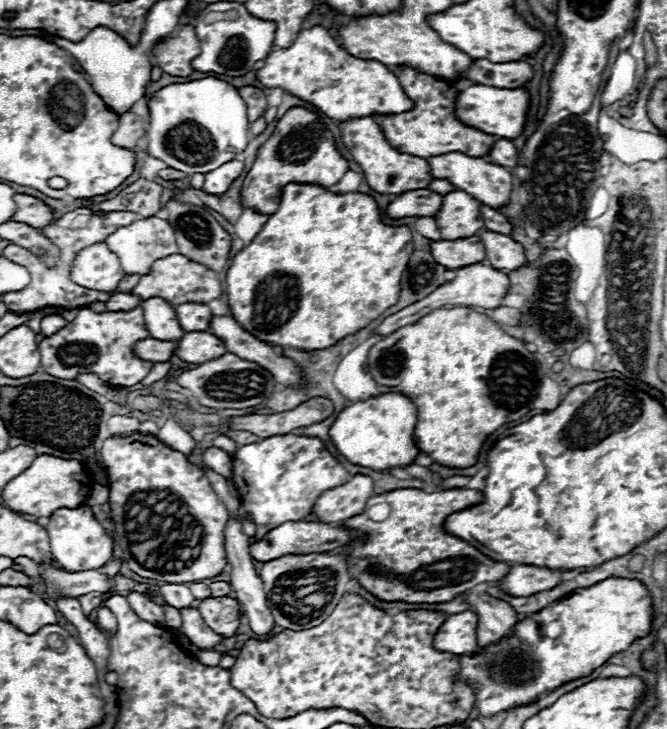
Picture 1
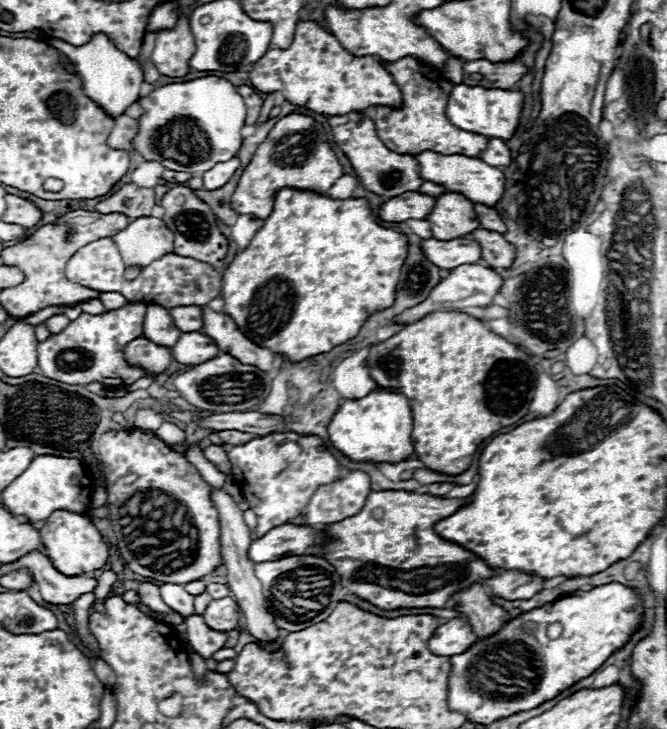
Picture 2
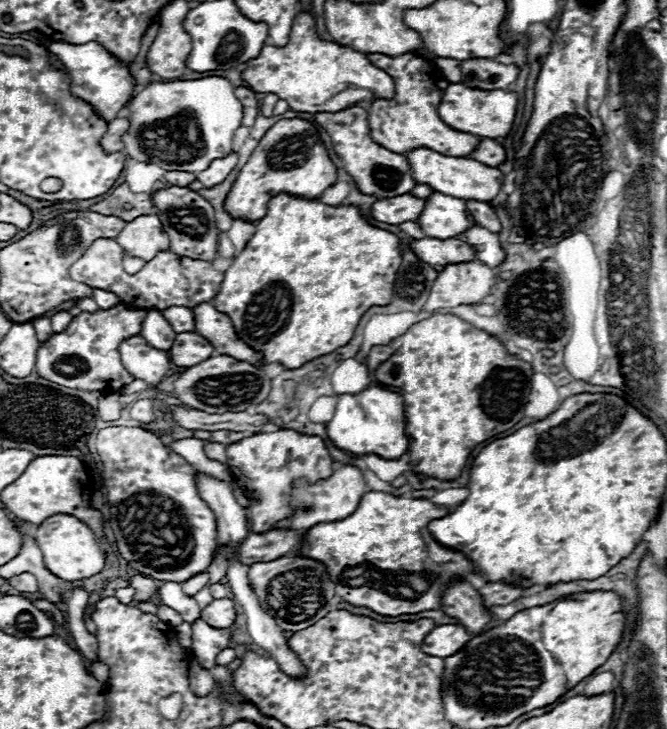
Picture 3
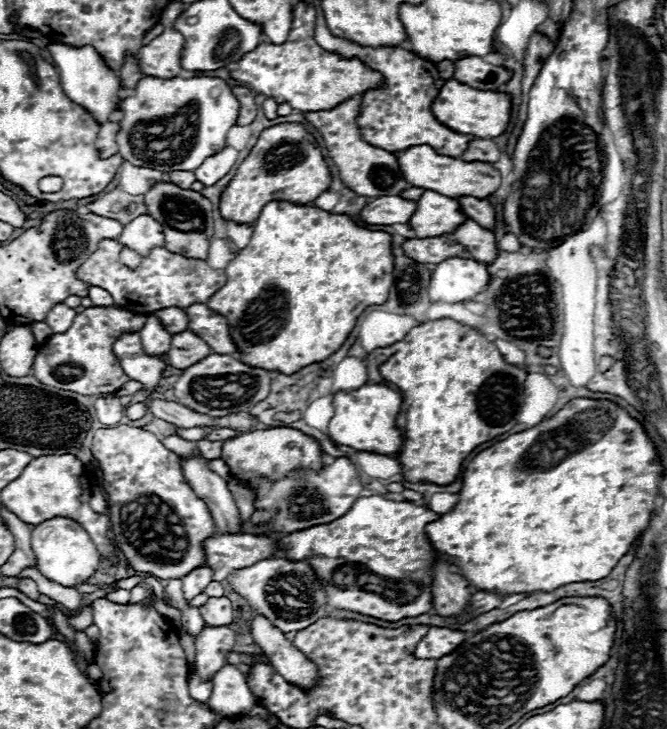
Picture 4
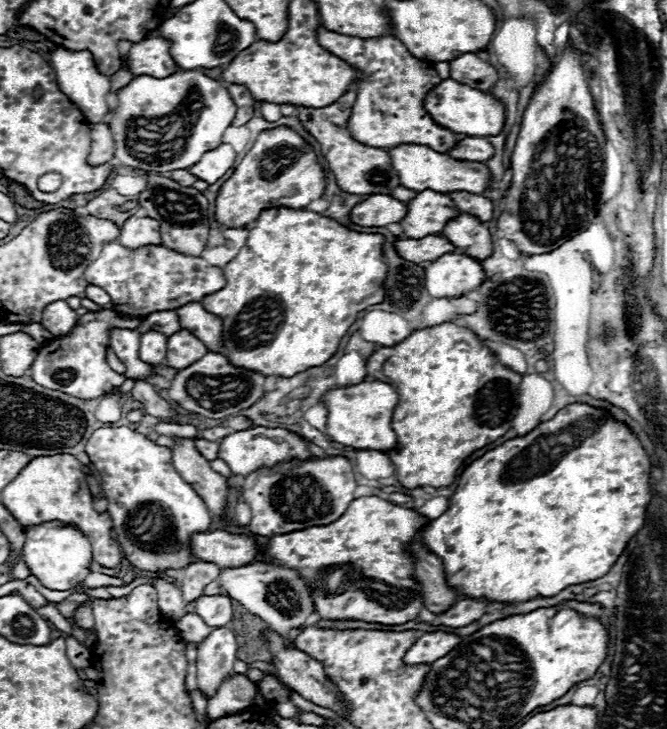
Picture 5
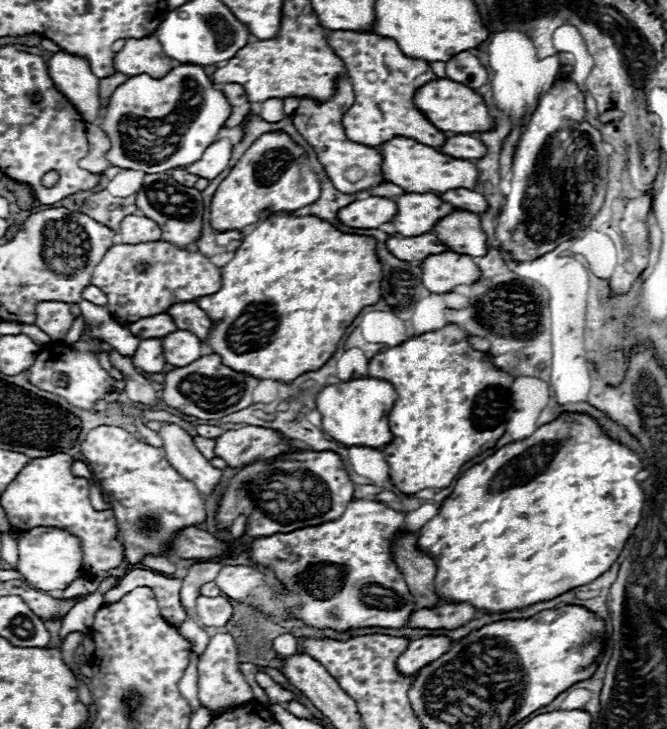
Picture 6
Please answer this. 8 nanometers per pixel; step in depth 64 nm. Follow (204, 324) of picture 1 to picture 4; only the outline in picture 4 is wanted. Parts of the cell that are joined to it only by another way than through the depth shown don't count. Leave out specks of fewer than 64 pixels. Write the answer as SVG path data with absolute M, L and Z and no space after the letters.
M164 308L164 310L158 310L156 316L164 322L164 328L172 334L178 334L180 330L188 330L188 314L182 310L182 308Z

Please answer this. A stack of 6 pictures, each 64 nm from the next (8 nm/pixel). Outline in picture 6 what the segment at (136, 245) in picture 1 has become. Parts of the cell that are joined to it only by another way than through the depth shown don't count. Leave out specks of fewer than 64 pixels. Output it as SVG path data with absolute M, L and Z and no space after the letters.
M130 214L120 224L118 240L122 244L142 244L142 242L156 242L156 240L160 240L160 234L162 234L160 226L156 222L152 222L150 218Z

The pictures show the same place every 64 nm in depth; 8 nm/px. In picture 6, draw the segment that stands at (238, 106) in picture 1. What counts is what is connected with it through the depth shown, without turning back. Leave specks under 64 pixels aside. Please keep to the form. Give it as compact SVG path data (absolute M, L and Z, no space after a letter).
M180 64L172 68L164 78L152 78L148 74L138 74L120 84L110 96L110 104L104 110L102 130L108 134L112 148L108 150L108 160L114 166L126 170L142 170L146 174L158 174L172 168L184 168L202 158L204 150L218 140L218 132L224 128L232 106L224 98L212 80L206 76L202 66Z

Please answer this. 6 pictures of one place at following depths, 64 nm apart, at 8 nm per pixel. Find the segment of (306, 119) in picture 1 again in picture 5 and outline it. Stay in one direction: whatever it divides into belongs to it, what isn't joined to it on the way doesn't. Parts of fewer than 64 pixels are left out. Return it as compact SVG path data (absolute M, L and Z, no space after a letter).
M288 126L264 130L234 174L222 184L216 198L216 222L228 228L248 226L258 220L260 212L270 206L304 208L310 200L324 194L326 172L318 162L318 154L308 142Z

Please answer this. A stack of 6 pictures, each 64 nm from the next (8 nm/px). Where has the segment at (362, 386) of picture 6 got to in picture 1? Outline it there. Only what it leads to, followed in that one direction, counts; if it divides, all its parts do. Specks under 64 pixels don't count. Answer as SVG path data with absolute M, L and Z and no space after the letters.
M382 394L346 406L334 420L330 438L338 452L352 464L360 464L376 472L386 472L390 468L410 466L420 454L420 448L414 442L414 426L416 406L412 406L412 400L404 398L402 394Z

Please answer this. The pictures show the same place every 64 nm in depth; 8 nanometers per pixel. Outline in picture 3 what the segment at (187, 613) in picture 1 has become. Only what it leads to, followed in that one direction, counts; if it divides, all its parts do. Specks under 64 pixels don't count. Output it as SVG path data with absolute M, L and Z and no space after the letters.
M196 620L192 624L192 650L204 668L212 668L216 664L216 656L228 648L228 644L230 630L212 628L204 620Z

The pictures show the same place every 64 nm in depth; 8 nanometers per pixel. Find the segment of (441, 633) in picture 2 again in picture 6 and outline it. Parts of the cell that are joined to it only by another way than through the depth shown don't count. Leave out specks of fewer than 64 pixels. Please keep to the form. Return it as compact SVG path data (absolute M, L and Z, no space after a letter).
M424 636L418 640L412 640L404 654L398 658L398 670L402 674L414 674L420 668L424 668L428 662L434 662L442 654L450 650L450 638L448 636Z

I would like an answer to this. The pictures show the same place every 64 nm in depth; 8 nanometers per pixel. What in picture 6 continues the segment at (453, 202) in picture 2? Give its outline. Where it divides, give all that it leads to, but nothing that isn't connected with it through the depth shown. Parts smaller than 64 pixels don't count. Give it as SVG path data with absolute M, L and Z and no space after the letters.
M404 194L394 200L398 204L398 214L392 224L402 236L428 234L440 222L440 218L456 210L438 194Z

